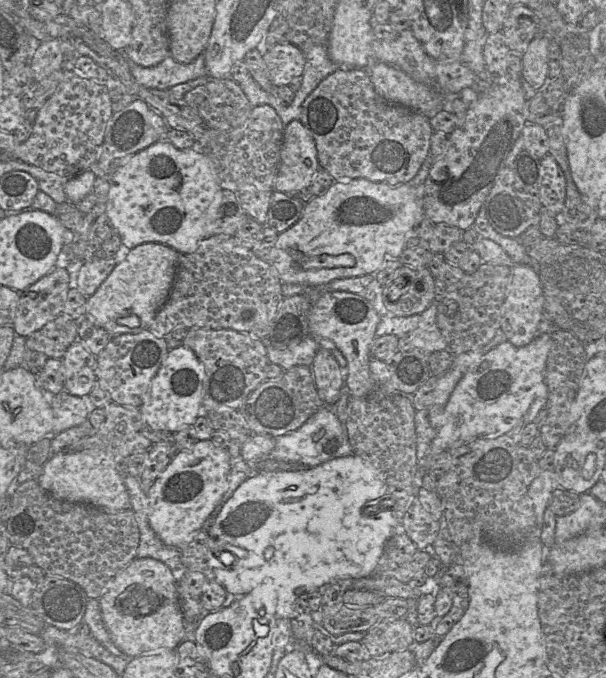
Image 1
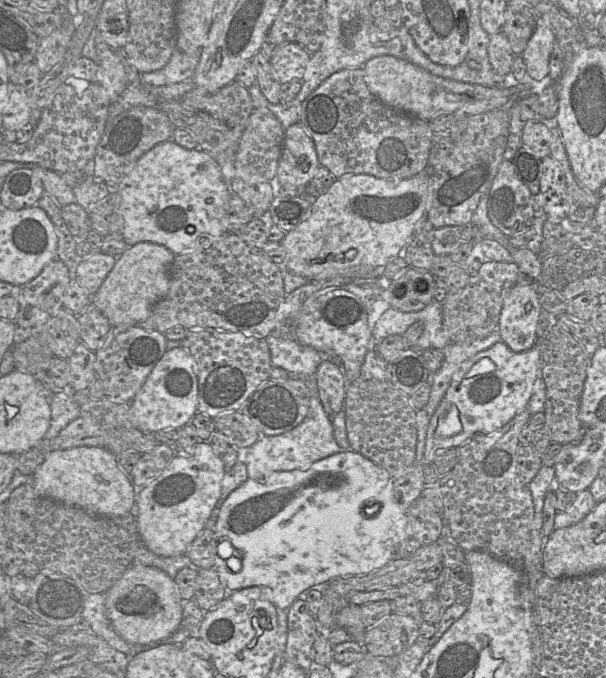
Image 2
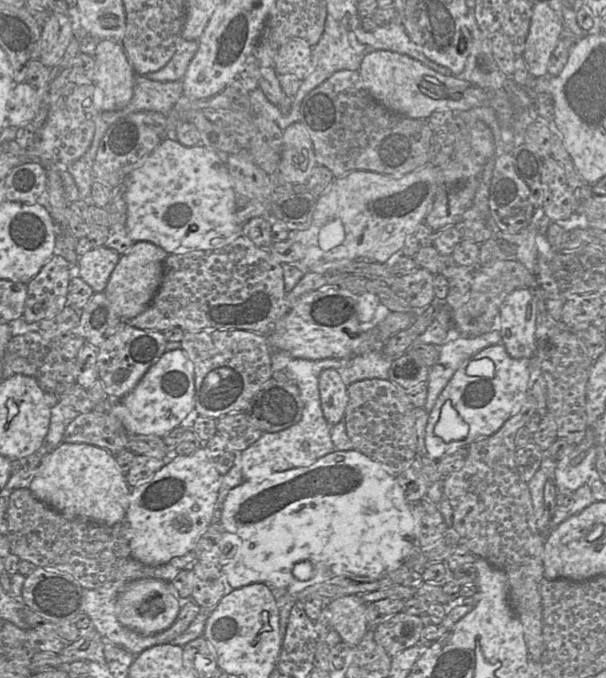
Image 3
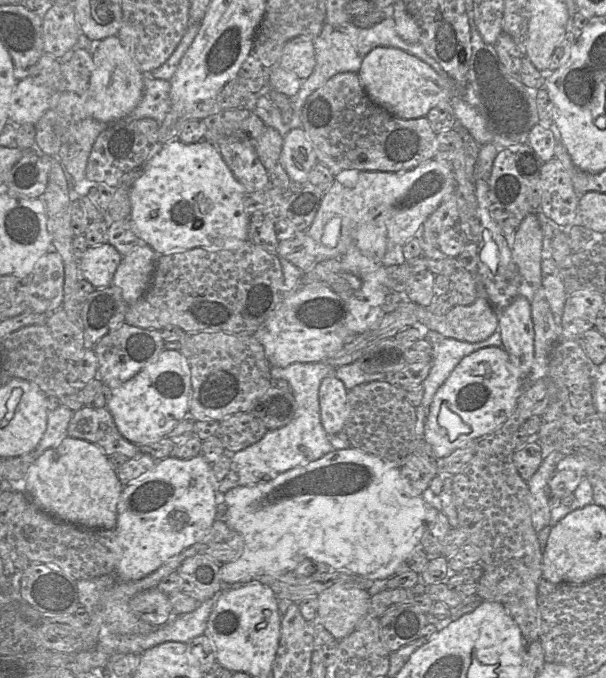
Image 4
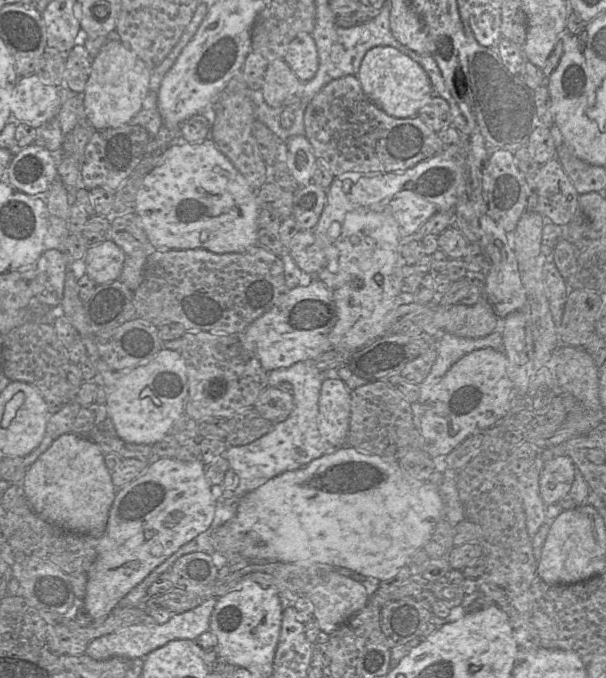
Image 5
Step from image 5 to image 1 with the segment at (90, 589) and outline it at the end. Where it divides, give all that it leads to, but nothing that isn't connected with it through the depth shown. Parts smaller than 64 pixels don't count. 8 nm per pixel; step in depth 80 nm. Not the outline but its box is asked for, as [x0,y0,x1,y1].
[146,439,233,549]

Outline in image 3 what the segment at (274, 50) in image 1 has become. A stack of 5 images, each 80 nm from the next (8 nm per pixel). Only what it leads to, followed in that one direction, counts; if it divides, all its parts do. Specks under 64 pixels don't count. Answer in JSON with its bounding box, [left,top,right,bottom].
[275,39,312,81]

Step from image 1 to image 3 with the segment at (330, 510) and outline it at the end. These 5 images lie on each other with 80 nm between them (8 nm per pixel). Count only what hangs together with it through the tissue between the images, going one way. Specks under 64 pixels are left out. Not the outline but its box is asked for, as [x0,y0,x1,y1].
[220,449,416,597]

